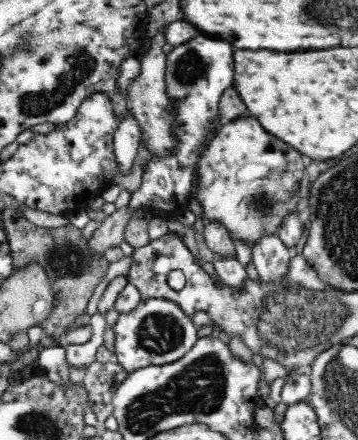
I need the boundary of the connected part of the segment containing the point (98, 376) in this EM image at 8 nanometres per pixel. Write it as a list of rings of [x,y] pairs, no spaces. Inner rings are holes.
[[[94,357],[88,363],[82,384],[88,390],[92,412],[103,424],[114,411],[113,395],[129,371],[120,363],[98,361]]]

